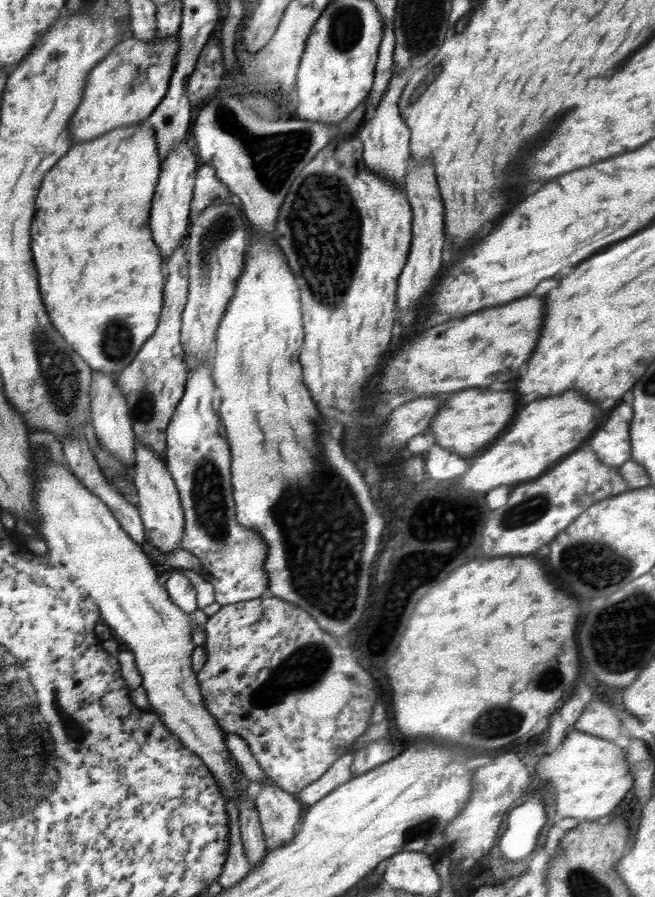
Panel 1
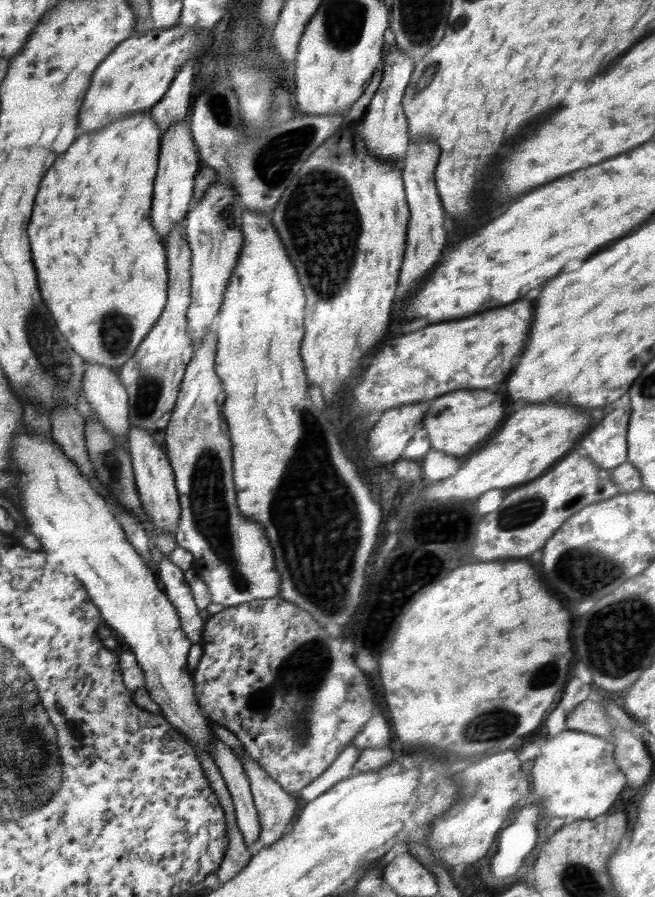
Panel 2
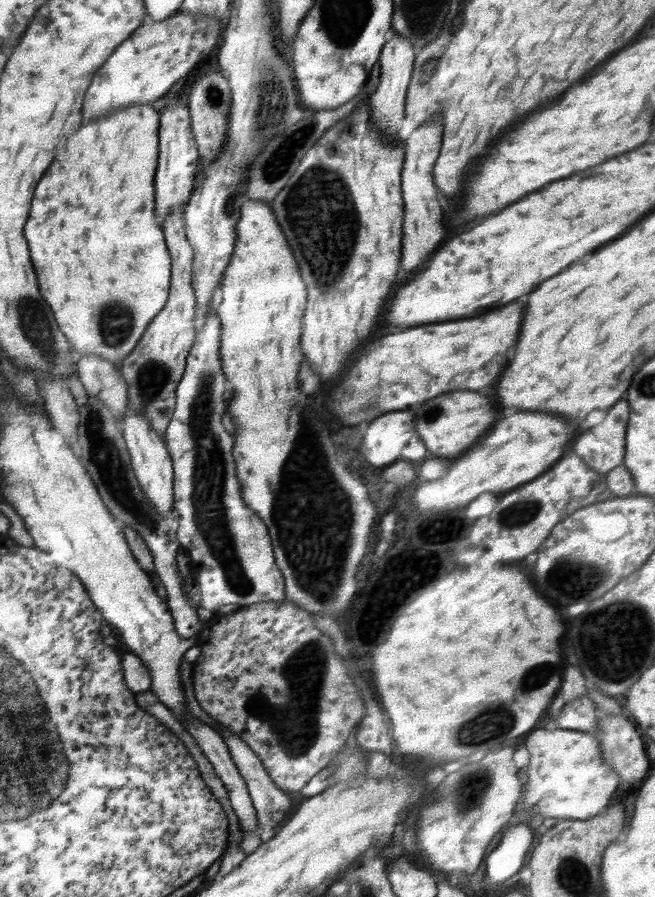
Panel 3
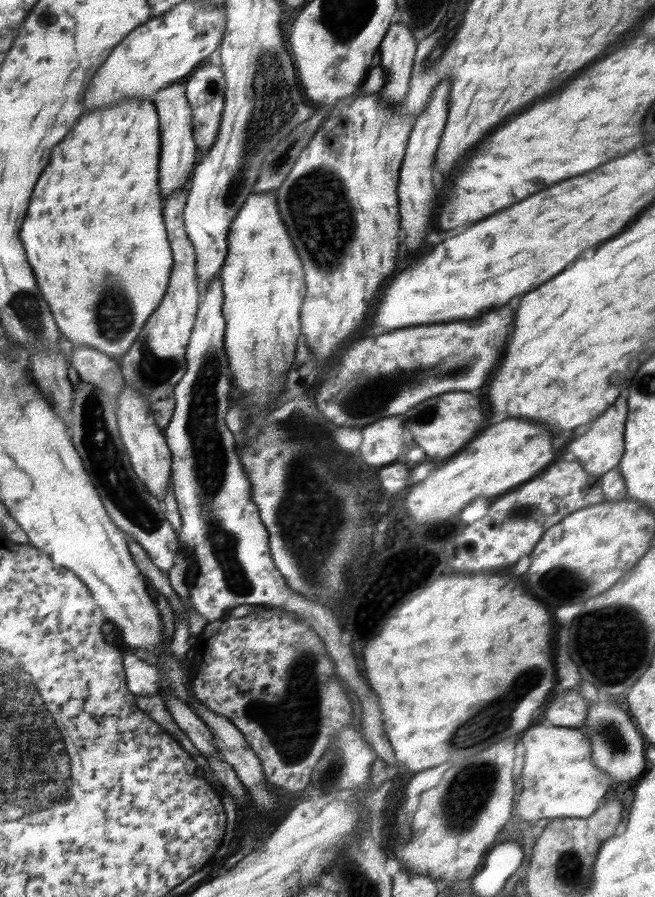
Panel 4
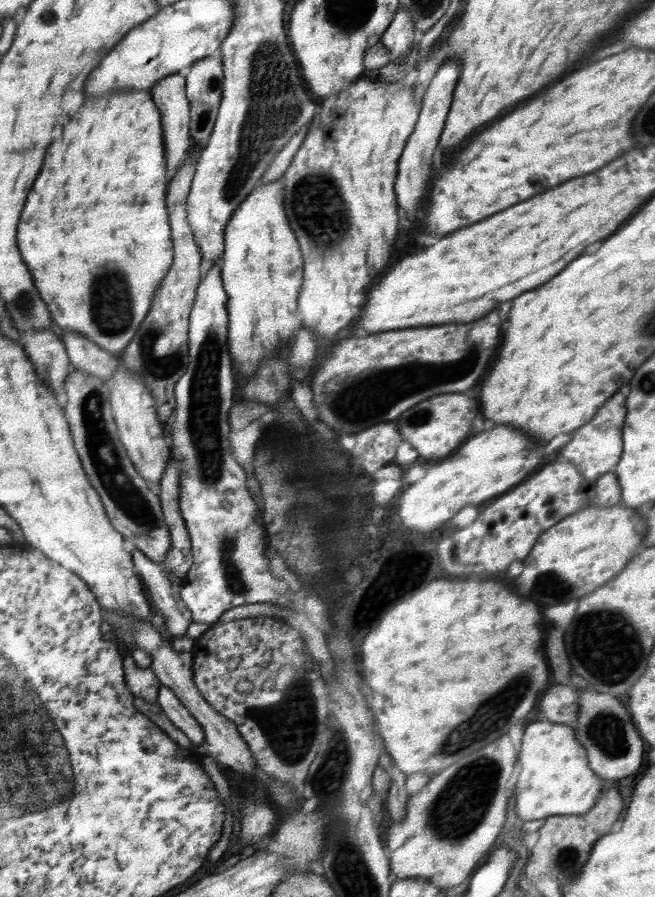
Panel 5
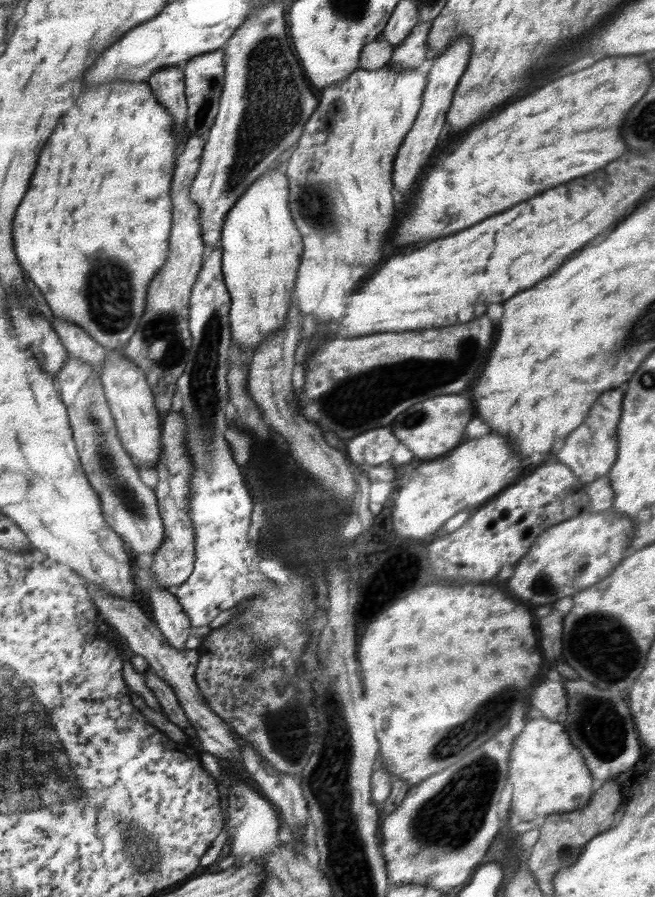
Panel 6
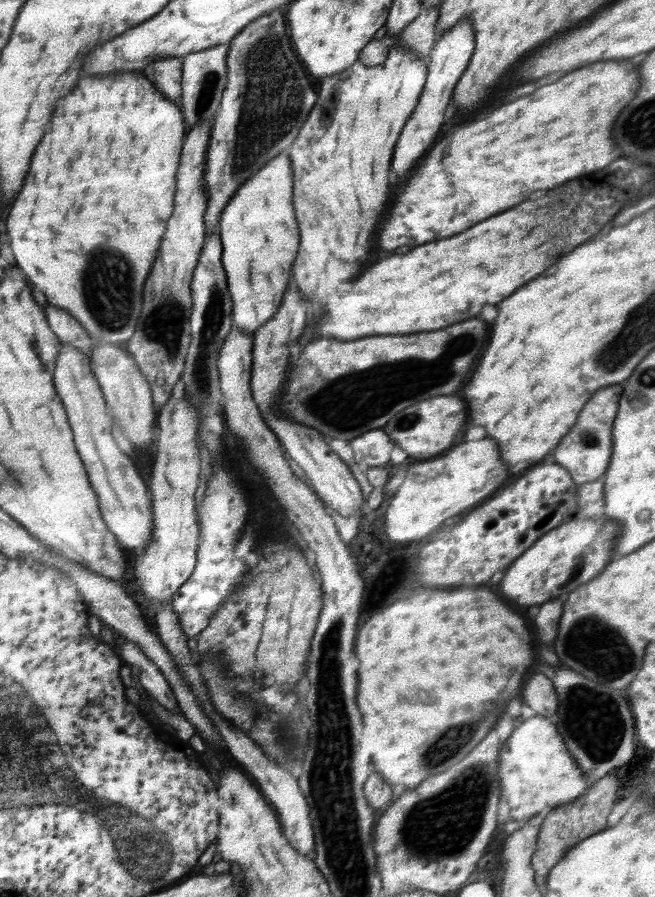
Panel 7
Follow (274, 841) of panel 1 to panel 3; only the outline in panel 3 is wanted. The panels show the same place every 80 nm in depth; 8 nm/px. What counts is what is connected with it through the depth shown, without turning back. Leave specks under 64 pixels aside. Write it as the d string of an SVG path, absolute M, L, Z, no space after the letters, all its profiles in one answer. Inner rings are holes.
M221 726L223 730L220 734L223 736L223 741L226 743L228 750L230 751L231 759L236 763L240 776L245 780L249 795L251 796L251 802L254 808L257 810L257 826L261 828L260 838L262 842L268 842L271 838L276 836L274 830L278 830L280 824L286 820L292 804L290 804L290 798L284 794L283 789L274 784L274 781L268 776L264 765L260 762L260 759L254 751L243 741L240 740L234 732Z

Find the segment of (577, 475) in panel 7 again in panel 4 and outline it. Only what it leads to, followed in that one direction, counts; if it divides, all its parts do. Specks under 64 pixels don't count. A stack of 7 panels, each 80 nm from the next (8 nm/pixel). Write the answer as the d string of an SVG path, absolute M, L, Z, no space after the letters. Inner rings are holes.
M619 396L598 419L590 425L590 429L576 438L572 438L566 450L566 457L576 459L583 469L591 475L601 477L619 465L625 451L625 424L628 417L626 396Z

